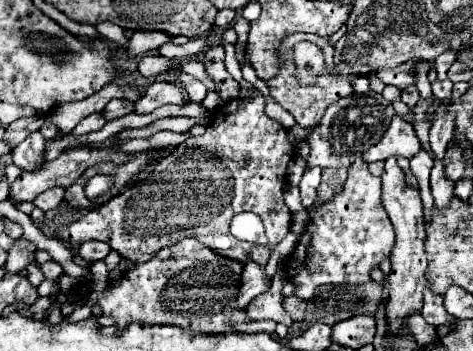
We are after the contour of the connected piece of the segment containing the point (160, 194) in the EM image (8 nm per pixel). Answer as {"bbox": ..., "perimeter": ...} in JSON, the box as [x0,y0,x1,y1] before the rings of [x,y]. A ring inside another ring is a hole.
{"bbox":[56,96,294,266],"perimeter":[[[264,96],[248,98],[248,100],[230,100],[212,114],[212,120],[206,126],[206,132],[202,136],[188,138],[186,142],[176,146],[166,158],[156,162],[154,170],[142,182],[114,196],[108,204],[90,210],[78,222],[62,226],[56,234],[60,240],[64,238],[68,242],[102,240],[110,244],[114,252],[118,252],[122,258],[132,260],[134,264],[148,262],[152,256],[158,254],[158,250],[166,248],[168,244],[176,244],[178,240],[192,236],[200,240],[204,246],[216,250],[216,254],[224,258],[240,260],[242,264],[256,262],[260,266],[266,266],[272,248],[290,230],[292,214],[288,206],[284,204],[282,192],[286,182],[284,178],[286,168],[292,158],[294,158],[294,146],[288,142],[288,130],[264,114]],[[244,210],[250,210],[262,218],[262,224],[268,236],[266,246],[248,244],[248,242],[236,240],[230,234],[232,216]]]}

